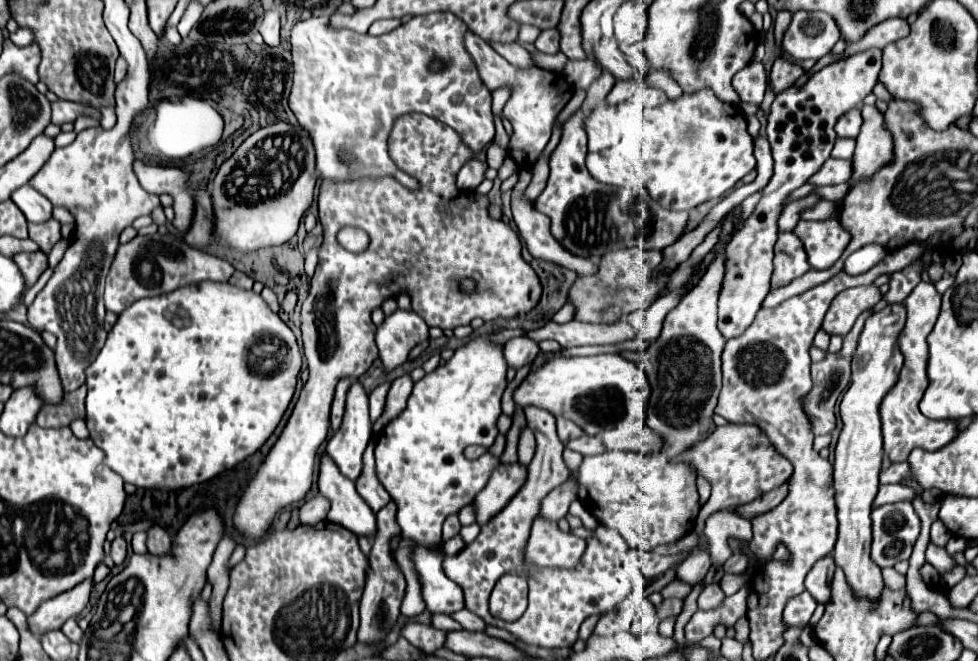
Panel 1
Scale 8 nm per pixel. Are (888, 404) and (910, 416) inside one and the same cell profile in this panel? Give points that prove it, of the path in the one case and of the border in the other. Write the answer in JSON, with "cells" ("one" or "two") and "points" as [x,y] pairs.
{"cells":"one","points":[[910,412]]}

